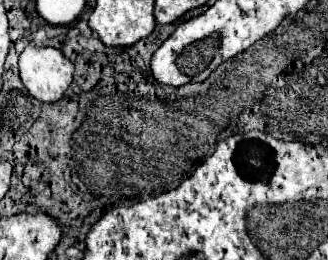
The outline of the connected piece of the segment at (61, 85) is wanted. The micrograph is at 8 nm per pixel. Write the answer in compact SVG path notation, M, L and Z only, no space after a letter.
M29 45L19 57L19 77L31 97L55 103L73 81L73 63L59 49Z

